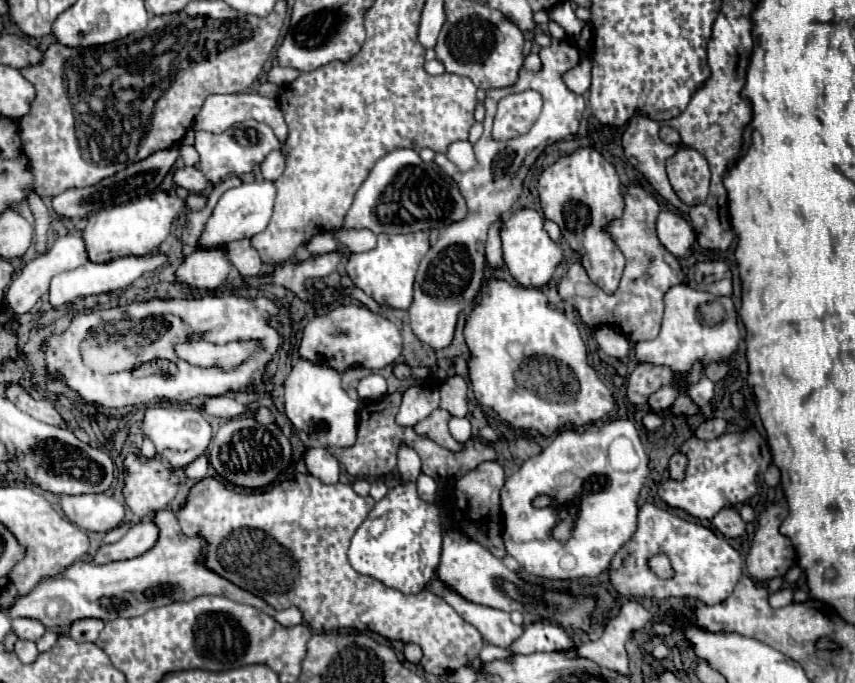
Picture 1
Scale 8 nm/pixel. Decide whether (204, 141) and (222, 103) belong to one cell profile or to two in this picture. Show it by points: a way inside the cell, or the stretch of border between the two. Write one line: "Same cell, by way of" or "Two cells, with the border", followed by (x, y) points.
Two cells, with the border (195, 132), (205, 131), (221, 134), (221, 132), (228, 130), (236, 123), (253, 119), (270, 126), (275, 136), (282, 143)

